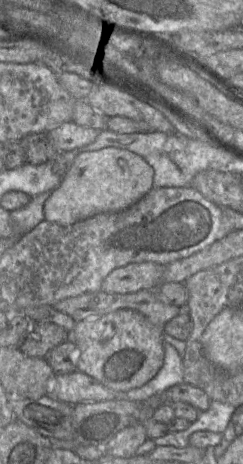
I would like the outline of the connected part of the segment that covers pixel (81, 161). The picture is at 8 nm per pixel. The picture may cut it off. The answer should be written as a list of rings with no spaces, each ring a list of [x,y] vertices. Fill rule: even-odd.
[[[108,147],[79,153],[60,185],[44,202],[44,220],[62,226],[99,213],[120,212],[153,188],[154,169],[140,155],[126,149]]]

